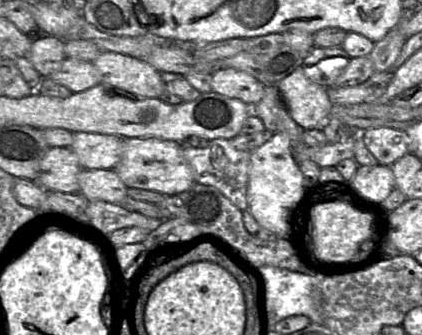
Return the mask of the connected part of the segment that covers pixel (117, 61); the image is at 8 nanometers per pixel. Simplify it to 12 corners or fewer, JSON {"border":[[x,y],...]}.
{"border":[[102,51],[93,61],[101,81],[159,98],[165,75],[130,55]]}

